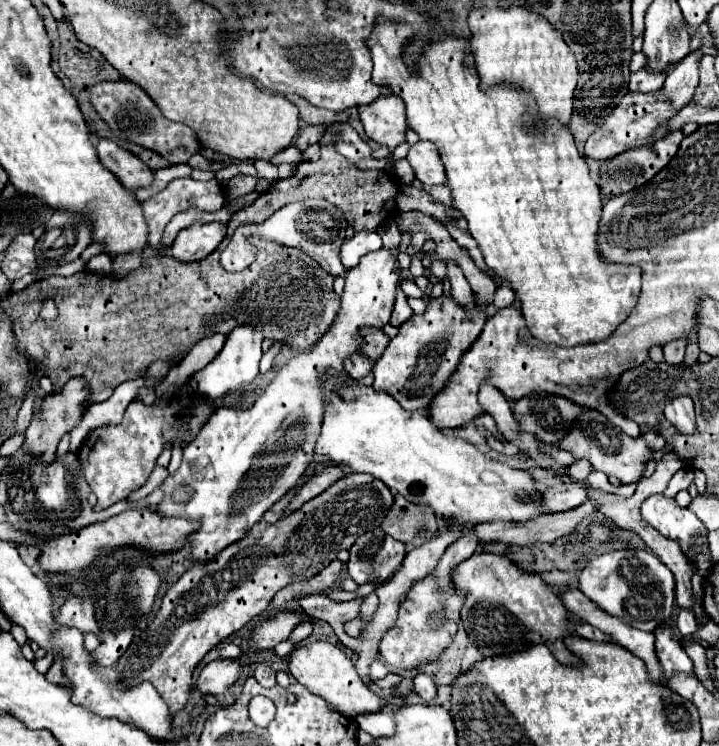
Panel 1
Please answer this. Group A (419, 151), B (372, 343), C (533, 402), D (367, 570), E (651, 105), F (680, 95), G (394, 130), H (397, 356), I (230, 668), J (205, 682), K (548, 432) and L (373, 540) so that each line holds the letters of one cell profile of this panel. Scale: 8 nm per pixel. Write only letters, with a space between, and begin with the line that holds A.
A
B
C K
D L
E
F
G
H
I J

